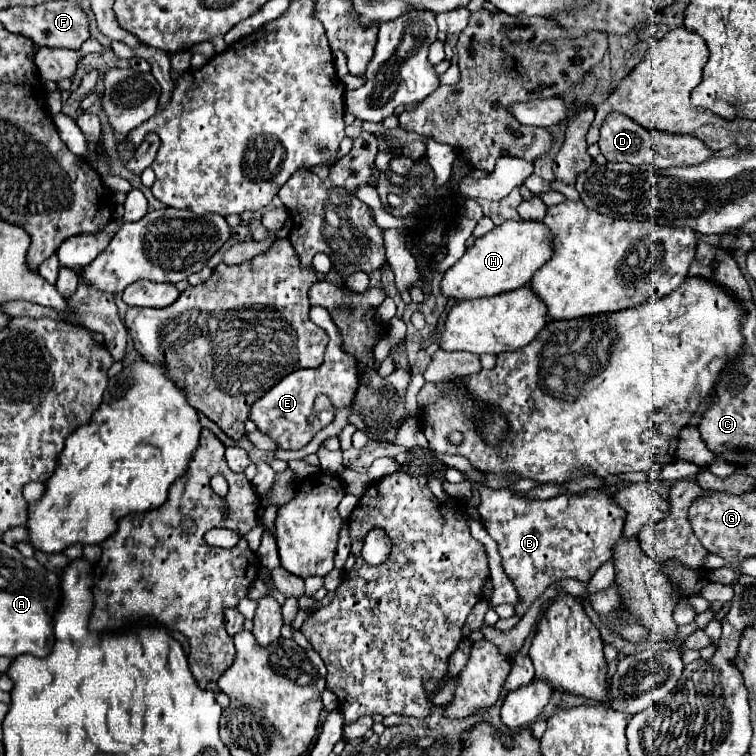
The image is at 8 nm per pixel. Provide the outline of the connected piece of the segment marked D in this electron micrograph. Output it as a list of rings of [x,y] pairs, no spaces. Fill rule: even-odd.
[[[611,112],[603,126],[601,126],[601,138],[599,138],[599,150],[609,162],[629,162],[635,166],[641,164],[655,164],[659,168],[669,166],[693,166],[705,162],[713,152],[705,148],[705,144],[699,144],[697,138],[691,136],[679,136],[679,134],[655,134],[647,128],[641,128],[627,116],[619,112]]]

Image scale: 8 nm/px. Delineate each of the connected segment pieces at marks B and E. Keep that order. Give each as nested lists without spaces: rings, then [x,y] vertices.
[[[479,486],[481,502],[479,502],[479,516],[481,524],[487,530],[487,534],[497,542],[499,554],[501,554],[501,566],[509,580],[515,584],[519,596],[523,598],[521,604],[517,604],[517,614],[523,616],[531,602],[543,594],[543,590],[563,578],[573,580],[591,580],[593,574],[601,564],[611,560],[613,546],[623,534],[623,512],[617,510],[617,504],[613,504],[611,496],[601,490],[587,490],[583,494],[561,494],[549,500],[529,500],[519,498],[511,490],[491,490],[487,486]]]
[[[311,306],[309,316],[329,336],[329,344],[325,350],[325,362],[319,368],[291,372],[291,376],[285,376],[281,382],[277,382],[249,410],[249,420],[253,420],[261,432],[269,434],[277,442],[277,446],[285,448],[285,450],[301,450],[305,444],[311,442],[311,438],[319,430],[323,430],[335,418],[333,410],[315,410],[313,408],[313,402],[319,394],[325,394],[331,400],[331,406],[335,410],[347,408],[355,396],[357,380],[359,380],[357,362],[347,352],[343,352],[341,334],[337,332],[337,326],[333,324],[329,312],[325,312],[321,306]]]

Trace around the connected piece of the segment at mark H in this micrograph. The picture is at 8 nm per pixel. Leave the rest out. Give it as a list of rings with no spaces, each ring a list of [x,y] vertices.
[[[507,220],[499,228],[475,240],[471,248],[445,272],[441,280],[441,294],[455,300],[473,300],[485,296],[497,296],[507,290],[515,290],[529,284],[531,274],[545,264],[553,254],[553,240],[549,240],[549,228],[541,222]]]

